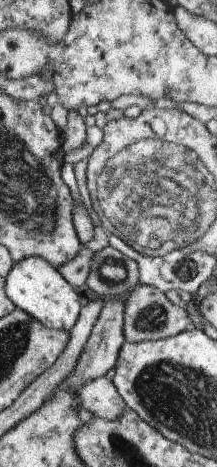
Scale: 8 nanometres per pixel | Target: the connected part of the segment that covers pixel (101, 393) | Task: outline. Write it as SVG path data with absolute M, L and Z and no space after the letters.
M104 377L84 381L74 394L81 408L104 420L118 418L127 408L112 382Z

